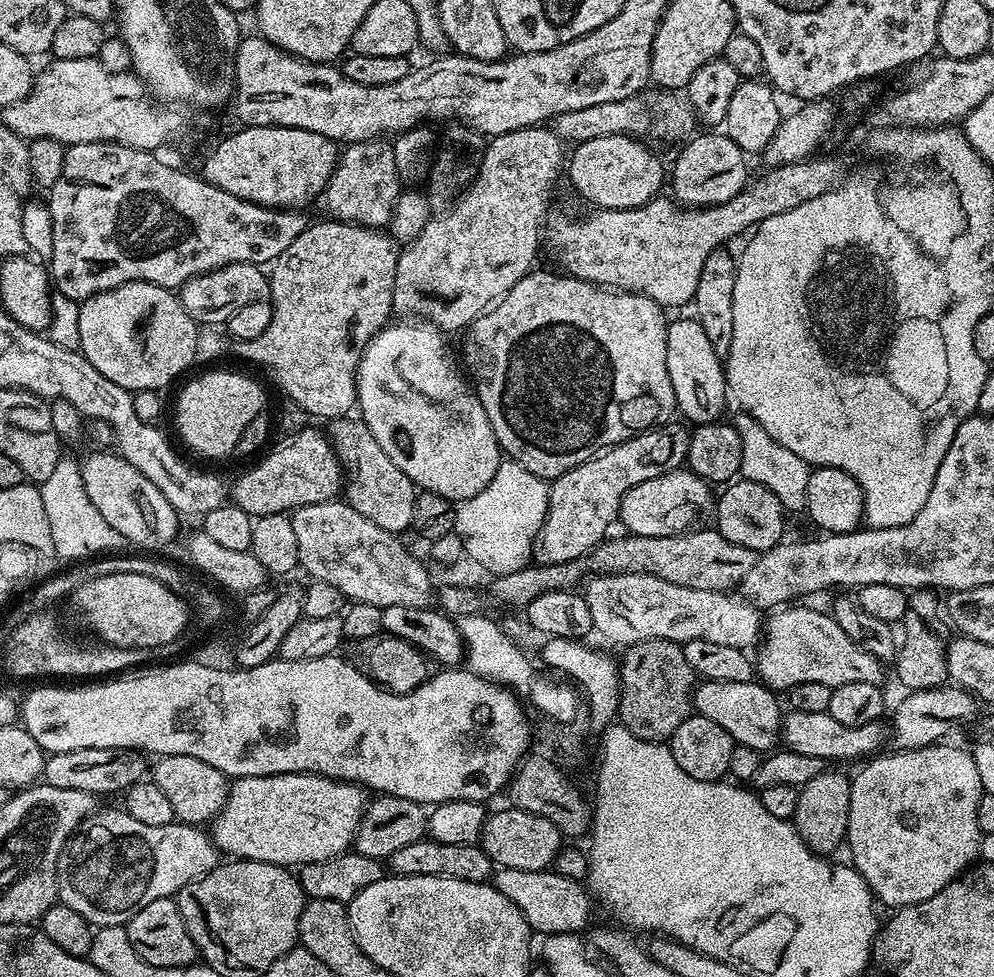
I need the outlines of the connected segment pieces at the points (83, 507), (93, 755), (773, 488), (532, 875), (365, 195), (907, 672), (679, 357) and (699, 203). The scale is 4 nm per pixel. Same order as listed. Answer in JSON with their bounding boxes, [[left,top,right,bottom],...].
[[39,458,125,560],[43,746,150,798],[734,411,812,513],[490,867,594,937],[322,138,402,228],[894,590,948,692],[666,318,730,425],[670,130,750,207]]

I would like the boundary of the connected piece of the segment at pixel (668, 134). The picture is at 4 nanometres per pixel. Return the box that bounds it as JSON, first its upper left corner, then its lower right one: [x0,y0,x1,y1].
[550,86,698,146]

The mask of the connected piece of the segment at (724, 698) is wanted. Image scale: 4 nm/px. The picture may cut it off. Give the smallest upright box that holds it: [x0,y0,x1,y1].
[692,679,782,754]

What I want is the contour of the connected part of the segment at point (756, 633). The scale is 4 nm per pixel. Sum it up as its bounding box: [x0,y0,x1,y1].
[582,572,762,650]

